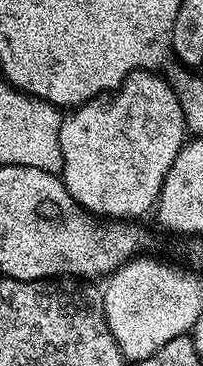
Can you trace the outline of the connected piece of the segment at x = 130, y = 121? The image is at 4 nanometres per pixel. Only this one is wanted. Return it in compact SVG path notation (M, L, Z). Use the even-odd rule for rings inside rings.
M149 69L132 71L116 91L87 100L80 107L72 108L61 120L59 175L70 197L90 216L105 215L101 217L109 221L133 221L144 211L152 212L171 165L187 142L185 118L177 94L157 75L160 74Z

